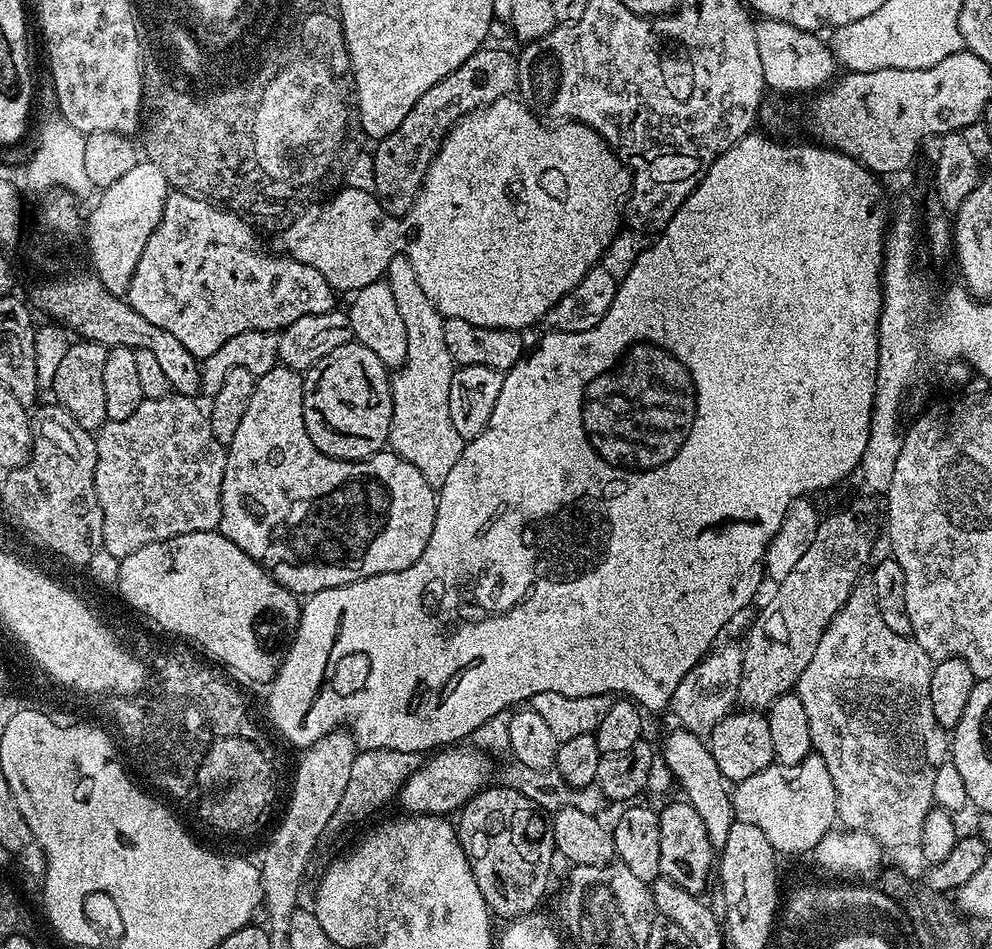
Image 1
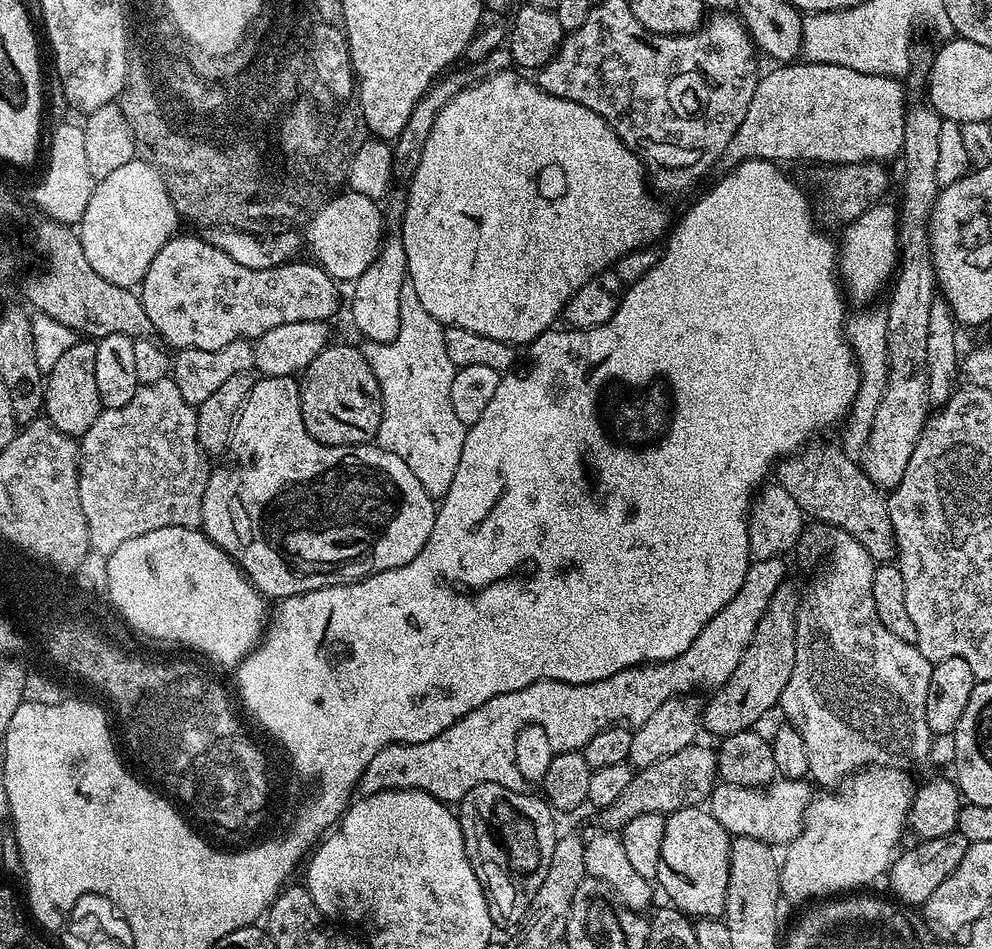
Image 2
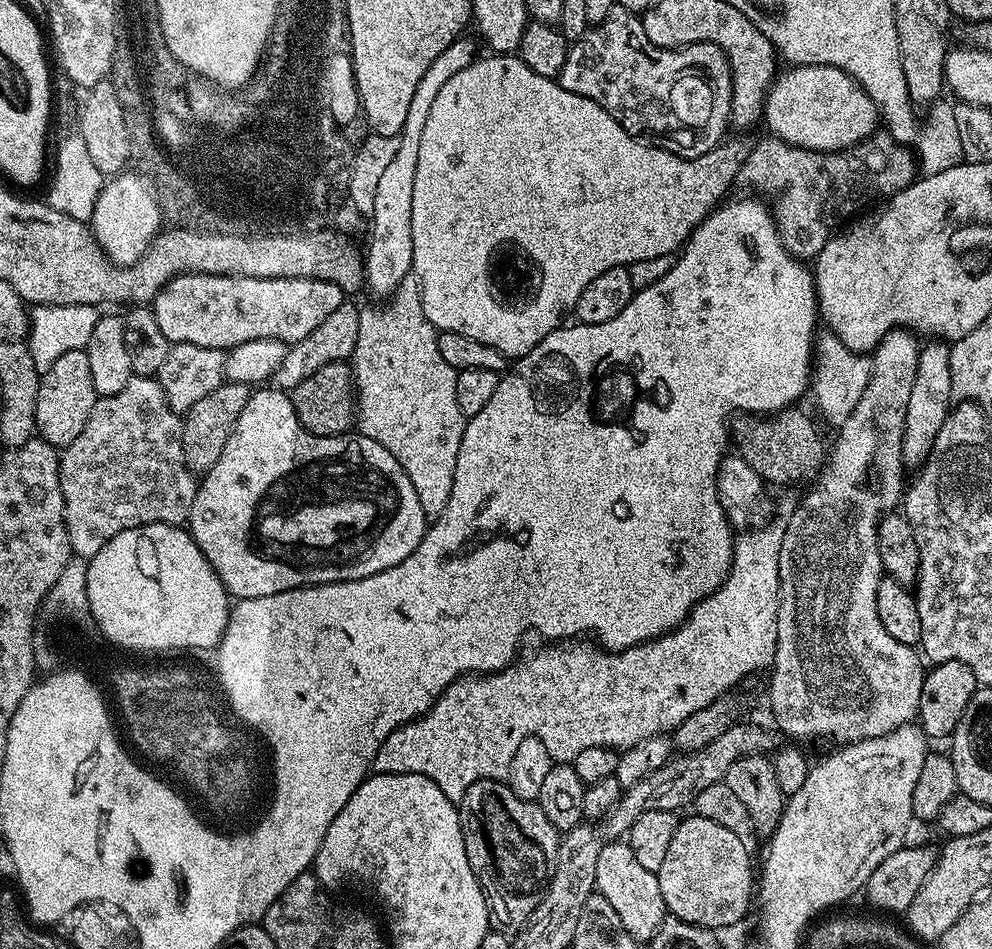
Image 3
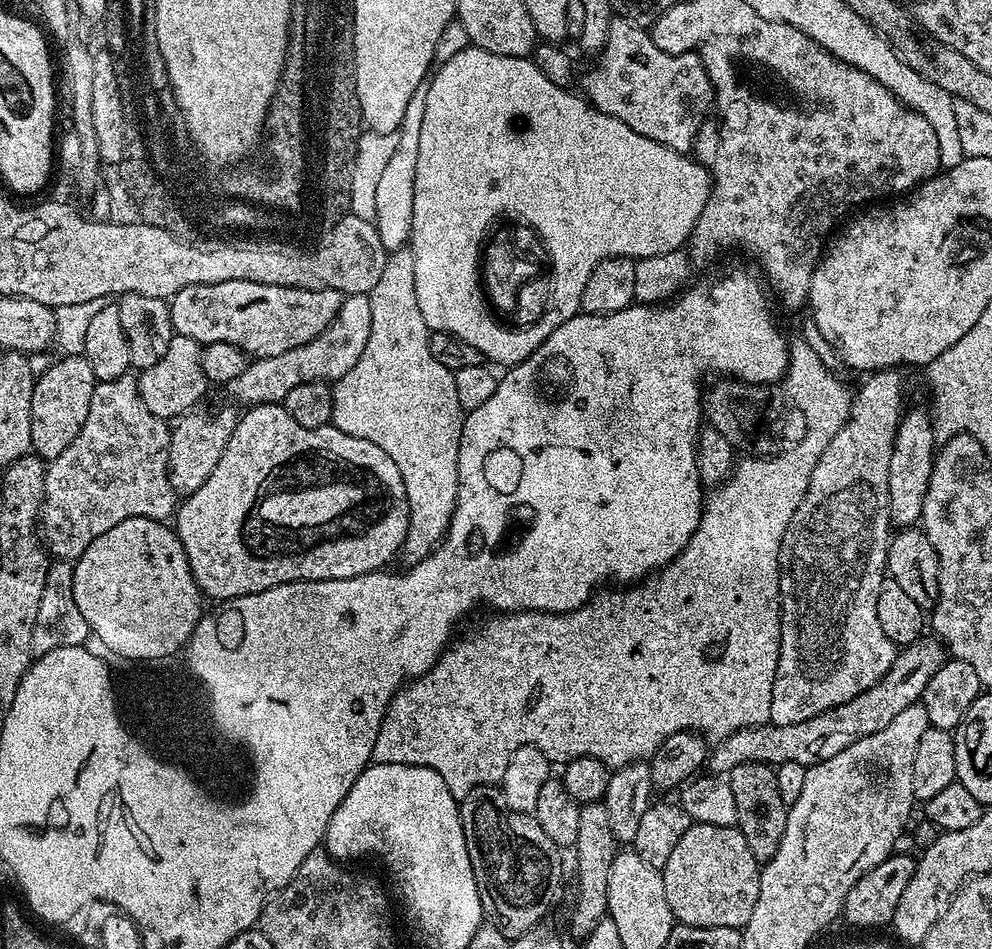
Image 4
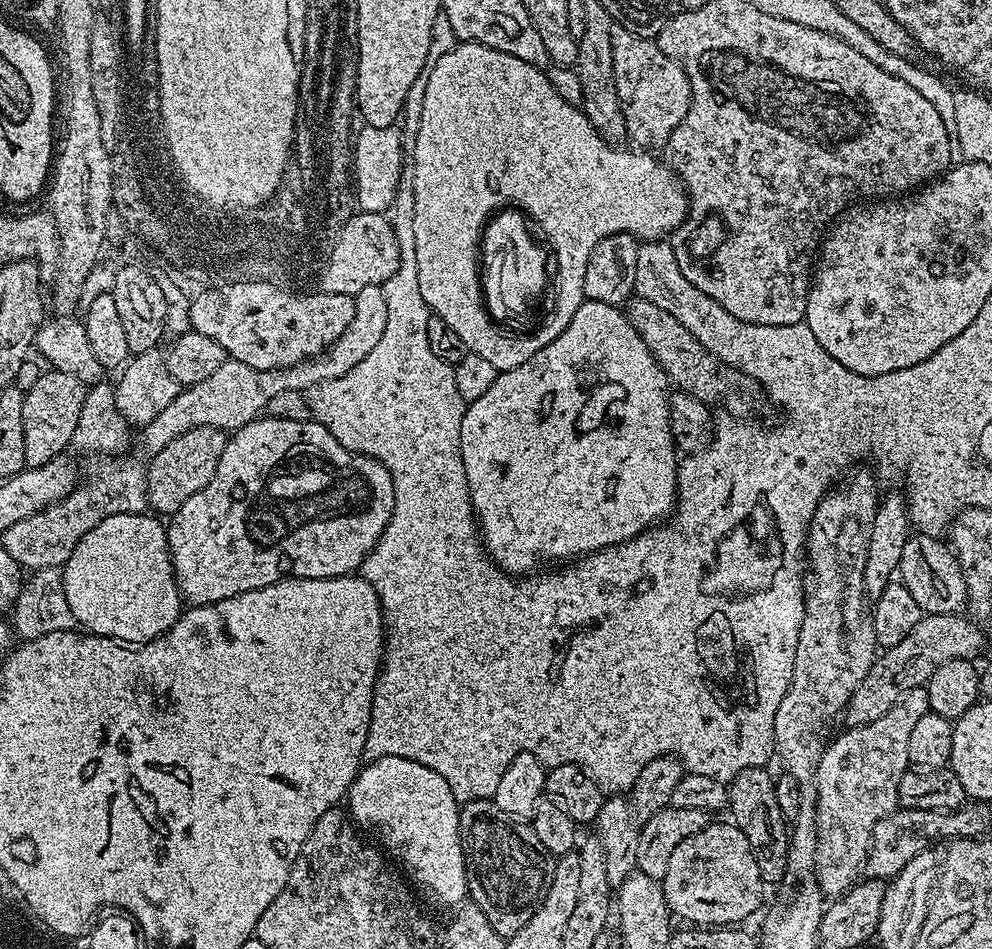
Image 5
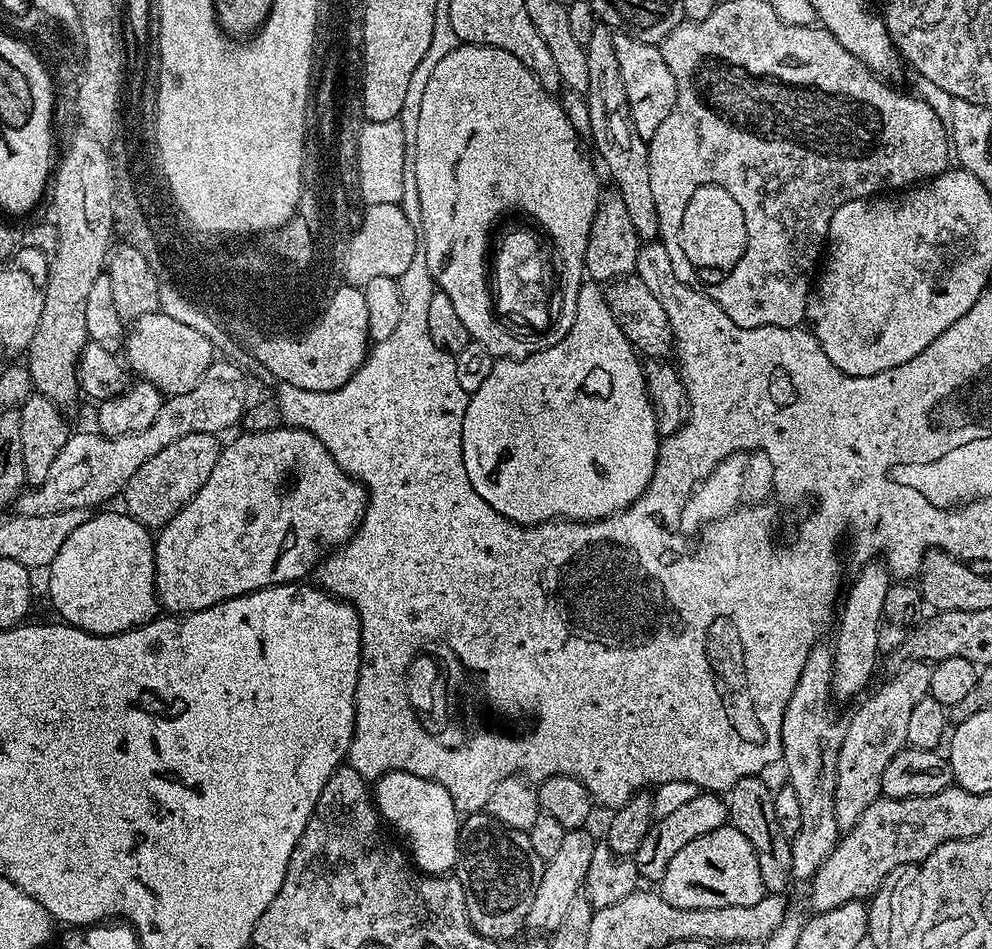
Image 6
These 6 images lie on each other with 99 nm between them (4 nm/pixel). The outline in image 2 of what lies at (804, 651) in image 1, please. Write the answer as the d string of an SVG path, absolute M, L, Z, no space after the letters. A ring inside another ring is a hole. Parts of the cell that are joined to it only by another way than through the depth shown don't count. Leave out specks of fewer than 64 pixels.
M785 582L774 590L770 598L770 606L762 614L762 618L756 623L754 638L750 646L742 654L742 662L734 666L734 674L725 684L720 685L711 693L708 706L702 710L702 728L713 732L716 738L733 736L739 732L746 732L757 727L756 723L767 714L771 708L775 709L782 698L782 690L786 688L786 682L790 680L790 673L794 670L794 650L796 649L796 607L800 604L801 593L791 582Z

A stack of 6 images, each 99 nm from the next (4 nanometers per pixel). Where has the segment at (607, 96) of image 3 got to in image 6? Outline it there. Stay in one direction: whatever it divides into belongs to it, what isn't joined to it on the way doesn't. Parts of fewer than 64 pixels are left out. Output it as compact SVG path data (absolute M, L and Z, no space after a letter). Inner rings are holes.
M625 32L615 33L614 54L618 57L622 82L626 85L626 100L630 102L630 118L634 118L634 130L638 130L638 134L642 134L642 138L648 141L654 138L654 130L662 126L666 114L674 110L676 101L674 74L670 74L670 66L666 66L657 45L635 40Z

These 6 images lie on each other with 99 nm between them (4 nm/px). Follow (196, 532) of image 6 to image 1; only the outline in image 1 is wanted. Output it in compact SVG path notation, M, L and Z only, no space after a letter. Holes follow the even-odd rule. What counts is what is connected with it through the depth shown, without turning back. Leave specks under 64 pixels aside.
M277 366L262 374L254 386L254 394L250 394L250 402L246 406L246 414L242 414L242 422L238 422L238 431L234 438L226 445L228 457L226 458L226 474L222 478L222 518L218 531L238 550L246 550L254 562L258 562L268 571L273 580L278 581L286 590L296 593L297 597L307 598L314 592L330 590L355 580L365 580L378 574L406 570L406 566L414 566L418 562L418 554L426 550L426 542L430 542L430 534L434 530L436 517L437 489L422 478L418 466L406 462L391 450L381 450L364 460L344 461L328 457L314 446L303 422L303 380L304 377L293 368Z

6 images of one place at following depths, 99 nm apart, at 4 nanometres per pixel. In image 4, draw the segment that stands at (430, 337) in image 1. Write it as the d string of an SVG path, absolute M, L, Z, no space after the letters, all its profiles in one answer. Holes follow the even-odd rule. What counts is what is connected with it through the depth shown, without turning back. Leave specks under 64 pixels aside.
M385 274L382 278L378 278L374 290L367 293L374 314L374 322L370 324L370 342L366 342L366 350L362 350L362 358L358 358L358 362L354 362L354 370L350 370L342 379L331 385L332 416L330 422L338 430L342 430L342 434L350 434L354 438L366 438L366 442L374 442L374 446L386 450L386 454L390 454L390 458L394 458L394 462L398 466L398 474L402 474L402 482L406 482L406 502L410 506L410 522L408 523L408 533L404 539L402 556L403 559L408 559L409 565L413 565L420 560L425 560L432 553L433 548L444 539L444 533L448 531L448 525L452 522L454 506L458 498L458 470L460 469L458 466L458 446L462 438L462 426L466 413L464 407L458 402L458 393L454 387L454 372L446 370L446 366L441 366L434 359L434 354L430 354L430 346L428 345L430 329L422 318L422 310L418 310L418 294L414 294L414 278L410 274L392 275Z

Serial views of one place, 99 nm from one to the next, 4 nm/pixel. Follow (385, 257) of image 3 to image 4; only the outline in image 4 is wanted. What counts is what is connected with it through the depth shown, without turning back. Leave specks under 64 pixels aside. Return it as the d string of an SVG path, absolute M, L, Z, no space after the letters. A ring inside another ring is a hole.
M427 83L420 84L418 90L406 106L406 114L402 118L402 126L397 130L398 147L384 167L376 190L376 207L378 214L375 226L378 238L382 238L382 246L390 254L396 254L400 247L407 245L412 238L412 219L414 218L414 174L418 170L418 138L422 138L422 118L426 114Z

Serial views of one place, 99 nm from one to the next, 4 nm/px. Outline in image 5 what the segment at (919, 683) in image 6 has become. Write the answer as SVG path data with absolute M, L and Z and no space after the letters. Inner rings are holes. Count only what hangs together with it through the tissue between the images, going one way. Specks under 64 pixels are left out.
M927 687L915 688L904 693L900 697L900 701L894 705L889 712L882 714L882 718L874 718L874 722L866 722L866 726L858 726L841 731L841 736L836 741L829 743L824 749L822 758L818 762L818 770L816 771L816 830L817 830L817 850L816 850L816 883L820 885L821 892L825 897L835 898L843 896L853 884L857 883L858 877L861 875L862 869L868 861L868 851L872 849L872 827L884 816L897 811L900 799L898 798L898 782L909 771L908 751L910 750L910 734L914 730L914 725L918 722L918 718L922 718L922 714L926 714L930 709L928 707L928 689Z

